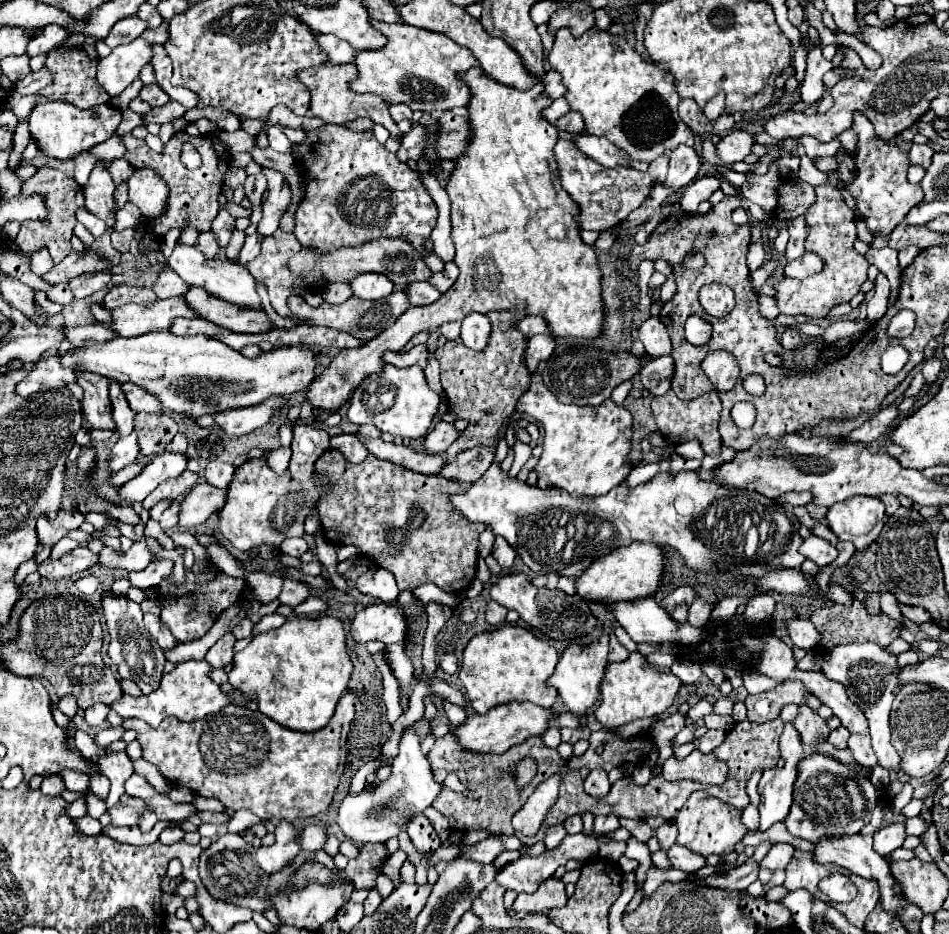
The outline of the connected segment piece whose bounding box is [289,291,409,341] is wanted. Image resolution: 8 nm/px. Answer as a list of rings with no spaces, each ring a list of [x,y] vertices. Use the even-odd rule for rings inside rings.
[[[395,291],[387,299],[379,299],[379,301],[365,301],[365,299],[359,299],[359,297],[351,297],[349,301],[341,303],[341,305],[321,303],[319,307],[311,307],[301,295],[289,297],[289,309],[295,315],[295,319],[297,319],[299,325],[323,325],[323,327],[331,327],[335,331],[351,333],[353,337],[357,337],[361,341],[369,341],[369,339],[377,337],[383,329],[387,329],[389,325],[393,325],[397,321],[397,317],[407,307],[409,307],[409,301],[407,301],[407,295],[403,291]]]

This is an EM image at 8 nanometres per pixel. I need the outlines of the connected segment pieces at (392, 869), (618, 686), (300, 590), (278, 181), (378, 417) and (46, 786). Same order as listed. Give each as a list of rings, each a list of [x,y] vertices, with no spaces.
[[[397,849],[397,851],[383,863],[381,873],[383,873],[385,877],[389,877],[395,885],[399,885],[399,869],[401,869],[401,865],[405,863],[405,859],[407,859],[407,853],[405,853],[403,849]]]
[[[633,651],[625,661],[607,665],[603,691],[601,691],[601,703],[597,707],[597,721],[603,727],[613,729],[633,719],[661,715],[667,707],[671,707],[679,687],[681,687],[681,681],[671,673],[671,669],[663,667],[659,671],[639,651]]]
[[[283,579],[283,589],[279,593],[279,601],[283,605],[289,605],[289,607],[295,607],[299,603],[303,603],[305,599],[309,597],[309,589],[305,583],[301,581],[293,581],[293,579]]]
[[[263,169],[263,173],[265,173],[265,177],[269,177],[269,187],[261,201],[263,217],[257,225],[257,231],[263,233],[265,237],[269,237],[271,233],[277,231],[279,217],[285,211],[285,207],[291,203],[291,197],[289,197],[289,187],[281,173],[271,171],[271,169]]]
[[[387,363],[383,365],[383,373],[365,377],[359,389],[355,389],[347,417],[351,423],[357,425],[371,423],[383,433],[391,433],[393,437],[417,439],[429,431],[431,419],[437,411],[437,403],[439,403],[439,395],[429,389],[421,367],[413,365],[413,367],[399,369]]]
[[[47,775],[41,783],[41,789],[45,791],[45,795],[61,795],[61,791],[65,789],[61,775]]]

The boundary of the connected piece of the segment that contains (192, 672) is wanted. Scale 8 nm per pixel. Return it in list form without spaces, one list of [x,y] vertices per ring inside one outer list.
[[[205,661],[177,663],[169,675],[163,675],[157,691],[149,695],[141,695],[139,699],[131,695],[123,695],[119,701],[111,705],[111,709],[115,709],[121,717],[139,717],[147,721],[151,727],[157,727],[165,717],[171,717],[171,715],[175,715],[181,721],[203,719],[211,713],[217,713],[229,703],[227,695],[219,689],[219,685],[209,679],[209,671],[211,671],[211,665]]]

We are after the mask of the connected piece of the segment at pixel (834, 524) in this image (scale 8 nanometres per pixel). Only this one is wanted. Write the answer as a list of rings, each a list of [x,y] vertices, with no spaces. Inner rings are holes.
[[[851,497],[827,511],[827,523],[839,541],[851,541],[857,551],[865,551],[885,525],[885,505],[877,497]]]

